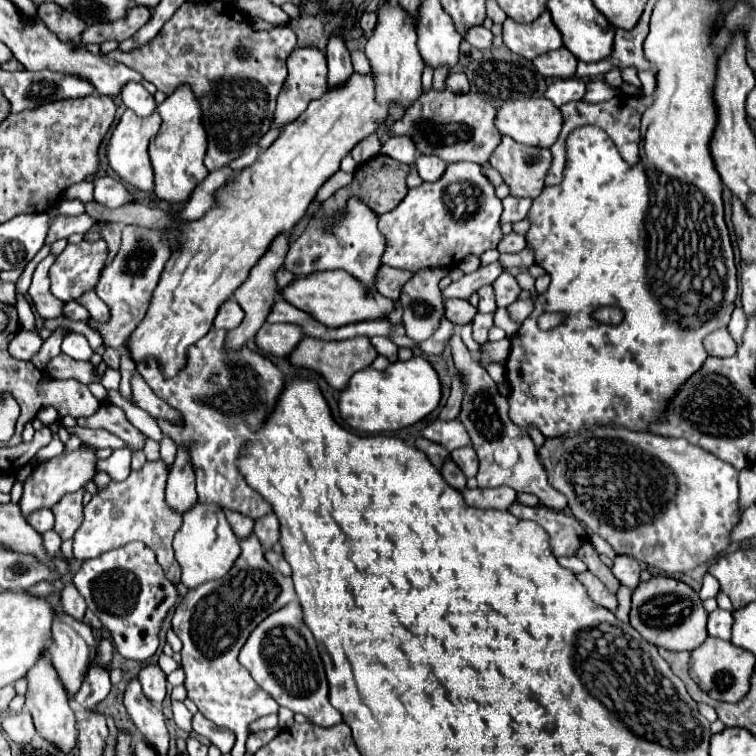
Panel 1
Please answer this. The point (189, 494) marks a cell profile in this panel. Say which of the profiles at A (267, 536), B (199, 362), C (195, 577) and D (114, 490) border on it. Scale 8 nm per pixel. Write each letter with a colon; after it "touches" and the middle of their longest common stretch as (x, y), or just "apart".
A: apart
B: touches (192, 470)
C: touches (189, 508)
D: touches (165, 497)

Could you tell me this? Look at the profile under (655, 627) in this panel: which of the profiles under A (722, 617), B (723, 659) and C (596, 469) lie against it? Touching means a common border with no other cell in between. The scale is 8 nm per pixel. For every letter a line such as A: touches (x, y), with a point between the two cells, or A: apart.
A: touches (707, 624)
B: touches (700, 645)
C: touches (665, 574)

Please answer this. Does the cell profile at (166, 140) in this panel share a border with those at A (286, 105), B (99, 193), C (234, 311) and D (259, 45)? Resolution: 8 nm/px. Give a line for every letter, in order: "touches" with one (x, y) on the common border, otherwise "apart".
A: apart
B: apart
C: apart
D: touches (201, 118)

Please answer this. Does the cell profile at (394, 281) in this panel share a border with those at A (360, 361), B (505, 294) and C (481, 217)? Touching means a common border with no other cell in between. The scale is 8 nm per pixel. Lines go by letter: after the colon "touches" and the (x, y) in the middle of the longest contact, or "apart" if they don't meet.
A: apart
B: apart
C: touches (397, 268)

